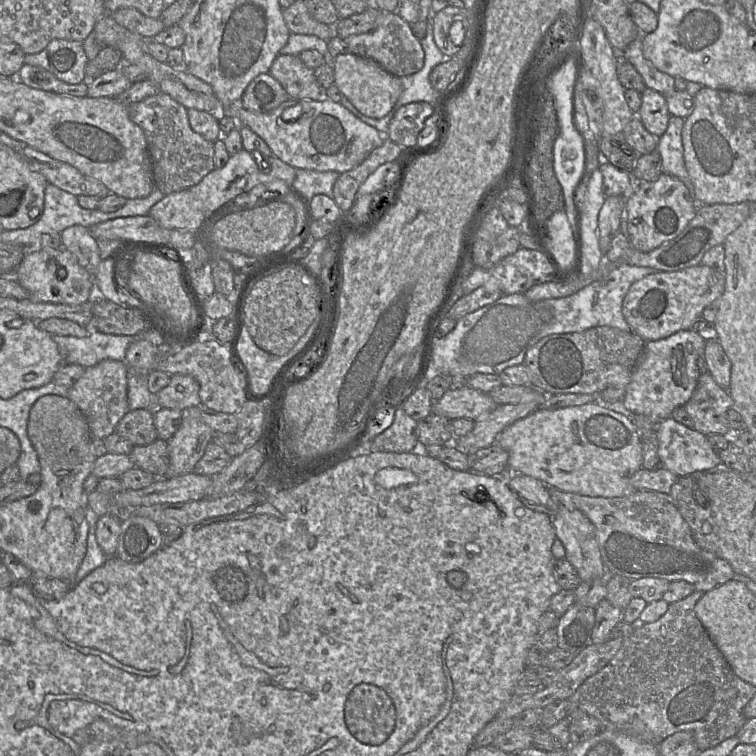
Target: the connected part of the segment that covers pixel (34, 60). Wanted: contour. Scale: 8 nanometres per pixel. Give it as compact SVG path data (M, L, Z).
M54 39L41 52L24 57L24 64L41 67L68 84L84 81L87 63L83 42L65 39Z

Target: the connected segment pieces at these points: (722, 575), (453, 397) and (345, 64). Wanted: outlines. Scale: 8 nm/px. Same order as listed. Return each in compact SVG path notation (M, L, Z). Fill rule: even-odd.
M551 488L551 498L583 512L593 523L601 559L611 575L628 579L660 578L686 581L704 593L728 582L735 574L729 562L708 552L695 542L692 531L670 494L636 491L624 497L589 497Z
M468 386L448 390L433 404L433 413L449 420L468 418L476 420L497 408L498 404L488 393Z
M351 53L340 54L333 59L334 85L363 115L374 119L386 116L394 107L403 89L400 77L384 70L369 58Z

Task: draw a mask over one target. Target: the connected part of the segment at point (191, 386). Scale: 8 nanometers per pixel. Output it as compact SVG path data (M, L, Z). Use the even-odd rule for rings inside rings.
M189 375L170 376L170 383L154 395L154 400L167 409L184 410L198 407L201 404L198 381Z

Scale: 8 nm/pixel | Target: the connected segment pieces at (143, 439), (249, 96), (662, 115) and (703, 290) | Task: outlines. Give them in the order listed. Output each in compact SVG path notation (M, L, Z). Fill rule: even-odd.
M136 409L126 413L115 432L133 446L145 446L158 439L154 414L148 409Z
M268 72L259 74L249 83L241 100L245 109L257 113L267 113L276 109L288 98L289 95L285 89Z
M646 87L641 93L641 106L637 116L648 132L661 137L668 127L671 116L665 96Z
M701 263L679 271L657 271L631 285L623 300L623 316L629 324L631 331L645 341L667 338L680 330L692 329L702 319L703 310L721 297L725 289L725 281L725 274L720 274Z

